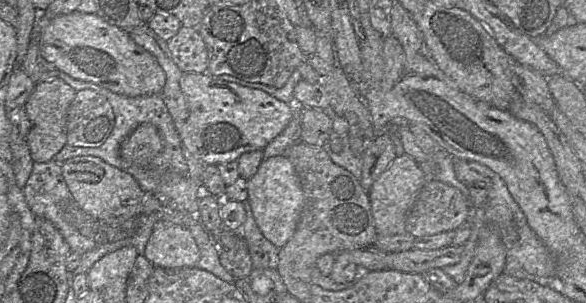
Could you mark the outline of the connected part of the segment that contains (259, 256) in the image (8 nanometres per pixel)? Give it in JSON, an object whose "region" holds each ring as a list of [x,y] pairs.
{"region":[[[248,199],[242,203],[247,217],[236,232],[247,242],[254,268],[277,270],[280,248],[272,244],[259,229]]]}

